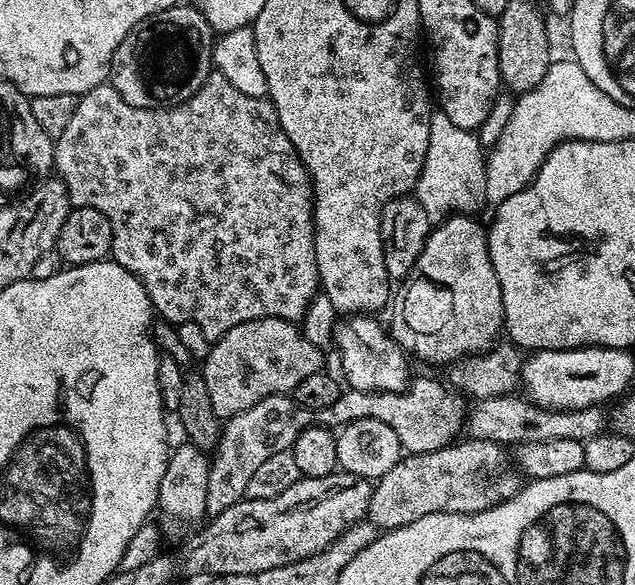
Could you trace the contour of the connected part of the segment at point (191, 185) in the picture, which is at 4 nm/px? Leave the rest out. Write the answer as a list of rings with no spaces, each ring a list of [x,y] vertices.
[[[211,71],[204,86],[200,86],[200,90],[192,94],[192,98],[161,108],[132,106],[124,102],[124,98],[120,98],[120,94],[109,82],[88,90],[78,97],[78,105],[68,126],[64,126],[64,134],[56,138],[54,168],[57,179],[62,180],[68,190],[73,207],[91,207],[100,210],[108,218],[112,230],[110,251],[113,260],[138,277],[148,294],[151,309],[161,319],[169,320],[175,326],[184,322],[196,322],[196,326],[204,330],[204,338],[213,342],[232,330],[232,326],[249,324],[260,318],[271,316],[281,320],[301,321],[310,305],[310,299],[319,295],[314,245],[314,193],[310,176],[307,175],[288,134],[284,134],[280,126],[274,103],[266,96],[252,98],[241,90],[236,90],[236,86],[232,86],[232,82],[224,78],[224,74]]]

